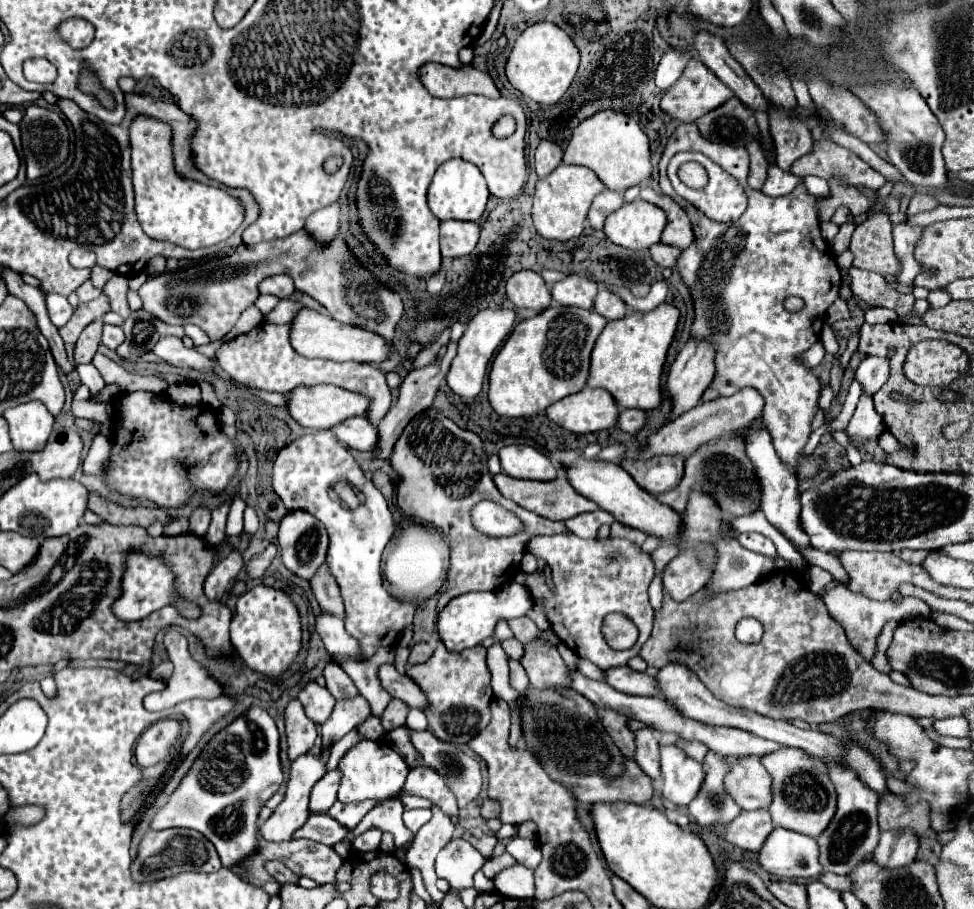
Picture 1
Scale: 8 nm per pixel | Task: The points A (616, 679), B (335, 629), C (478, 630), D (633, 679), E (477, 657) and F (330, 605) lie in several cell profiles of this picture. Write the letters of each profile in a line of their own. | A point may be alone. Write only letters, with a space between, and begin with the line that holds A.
A D
B
C
E
F

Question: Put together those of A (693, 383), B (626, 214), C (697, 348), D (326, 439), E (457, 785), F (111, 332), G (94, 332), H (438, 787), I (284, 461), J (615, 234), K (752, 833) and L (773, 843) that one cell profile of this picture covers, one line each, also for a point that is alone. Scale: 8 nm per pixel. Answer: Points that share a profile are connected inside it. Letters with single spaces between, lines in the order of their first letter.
A C
B J
D I
E
F
G
H
K
L

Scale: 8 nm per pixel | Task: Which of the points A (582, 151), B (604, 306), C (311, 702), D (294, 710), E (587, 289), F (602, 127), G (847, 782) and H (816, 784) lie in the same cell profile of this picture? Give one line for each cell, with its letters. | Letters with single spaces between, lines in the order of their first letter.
A F
B
C
D
E
G
H

